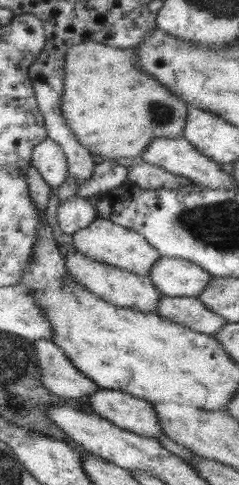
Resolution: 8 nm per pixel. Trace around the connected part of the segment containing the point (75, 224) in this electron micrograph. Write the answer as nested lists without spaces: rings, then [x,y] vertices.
[[[77,196],[65,202],[61,201],[57,209],[60,230],[72,236],[80,229],[86,229],[92,225],[98,217],[98,211],[89,203],[89,199]]]

